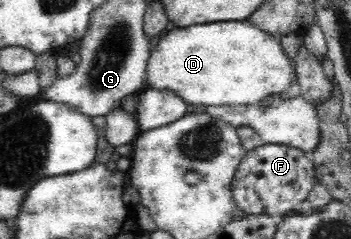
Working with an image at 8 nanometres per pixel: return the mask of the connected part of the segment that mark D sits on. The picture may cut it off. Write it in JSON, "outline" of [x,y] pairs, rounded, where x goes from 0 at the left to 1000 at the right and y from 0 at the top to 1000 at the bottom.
{"outline":[[[695,88],[547,100],[479,134],[430,213],[416,297],[416,360],[430,372],[481,372],[510,397],[533,439],[670,439],[732,431],[766,402],[795,406],[838,347],[843,276],[789,155],[761,142]]]}

